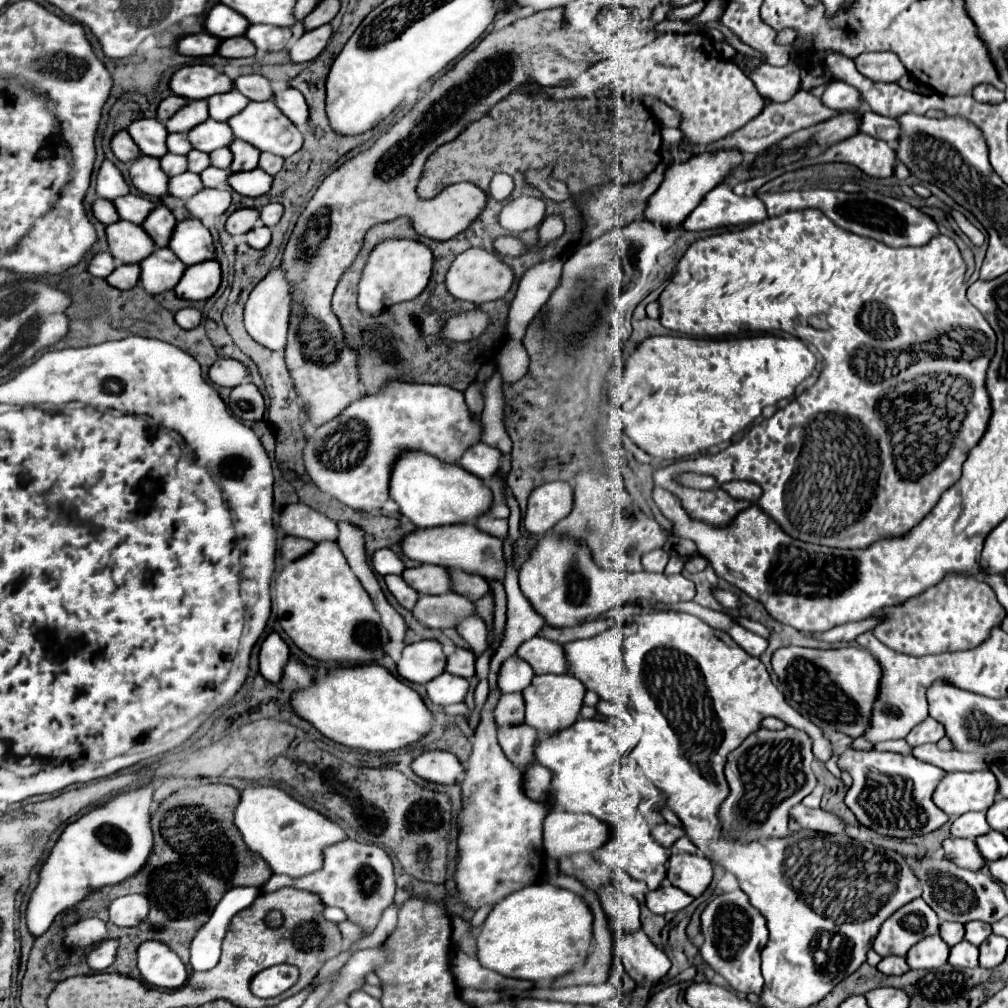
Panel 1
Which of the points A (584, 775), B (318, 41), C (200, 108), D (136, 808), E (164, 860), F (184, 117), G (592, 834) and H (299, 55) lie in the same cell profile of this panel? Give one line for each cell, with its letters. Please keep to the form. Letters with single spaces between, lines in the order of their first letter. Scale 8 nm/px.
A
B H
C F
D
E
G

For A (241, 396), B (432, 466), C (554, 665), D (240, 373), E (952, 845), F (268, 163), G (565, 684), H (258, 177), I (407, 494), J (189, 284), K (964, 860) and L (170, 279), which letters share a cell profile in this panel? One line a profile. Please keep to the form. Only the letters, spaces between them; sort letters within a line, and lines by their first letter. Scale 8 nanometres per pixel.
A
B I
C
D
E K
F
G
H
J
L

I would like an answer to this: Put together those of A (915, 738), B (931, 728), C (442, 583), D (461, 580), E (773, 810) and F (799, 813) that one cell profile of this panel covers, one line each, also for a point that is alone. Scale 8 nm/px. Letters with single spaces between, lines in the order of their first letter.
A B
C
D
E
F

